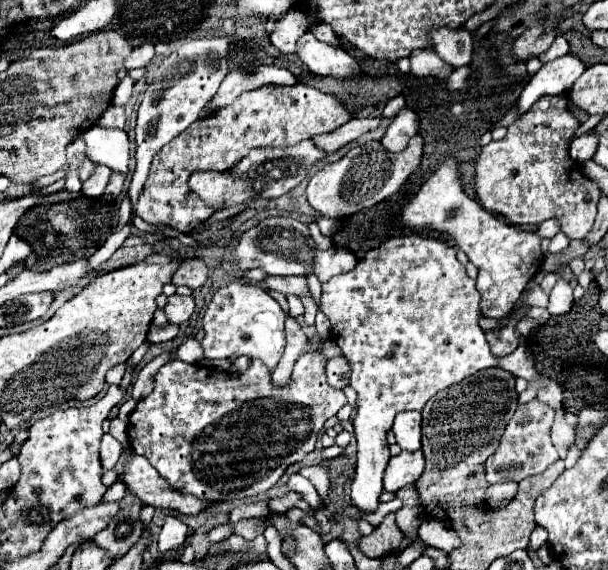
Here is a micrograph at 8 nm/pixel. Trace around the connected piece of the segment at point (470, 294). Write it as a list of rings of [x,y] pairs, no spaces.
[[[419,234],[389,238],[379,248],[369,250],[355,270],[333,276],[323,284],[321,312],[329,316],[331,338],[339,344],[343,356],[347,356],[353,366],[351,386],[359,396],[357,418],[353,422],[357,438],[357,472],[351,484],[351,500],[361,512],[371,514],[379,506],[379,494],[383,492],[383,472],[391,458],[387,432],[391,430],[393,418],[399,412],[423,410],[429,398],[439,390],[445,390],[451,384],[457,384],[463,378],[493,366],[525,378],[527,382],[541,380],[539,372],[535,370],[533,354],[525,344],[503,358],[491,354],[485,332],[479,326],[479,318],[483,316],[479,302],[481,294],[475,288],[475,280],[467,276],[465,266],[455,256],[455,248],[441,240]]]

